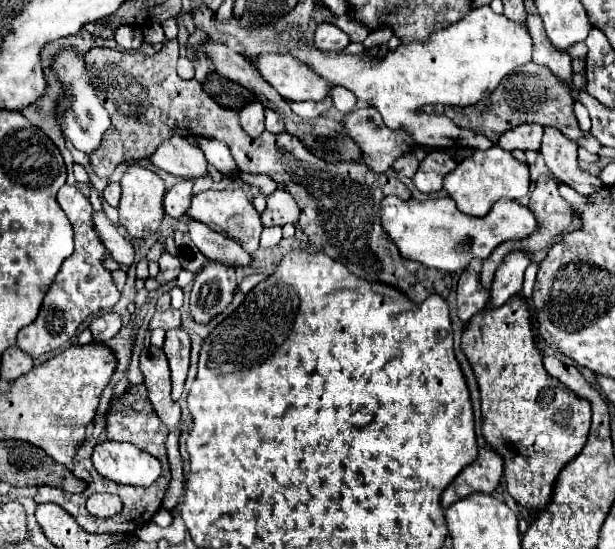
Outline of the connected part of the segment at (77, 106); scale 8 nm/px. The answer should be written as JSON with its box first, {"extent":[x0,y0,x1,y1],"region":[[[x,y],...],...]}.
{"extent":[54,48,110,154],"region":[[[68,48],[68,50],[62,50],[58,56],[56,56],[56,62],[54,62],[54,74],[60,78],[60,82],[64,84],[64,90],[62,90],[62,96],[60,98],[68,98],[72,104],[70,108],[66,110],[64,114],[64,122],[60,124],[64,136],[82,152],[90,154],[92,150],[100,148],[100,142],[102,142],[102,136],[104,132],[108,130],[110,126],[110,118],[108,118],[108,112],[104,110],[104,106],[100,104],[100,98],[96,96],[94,88],[92,88],[92,82],[90,82],[90,74],[88,74],[88,68],[84,66],[84,56],[82,54],[76,54],[74,48]]]}

